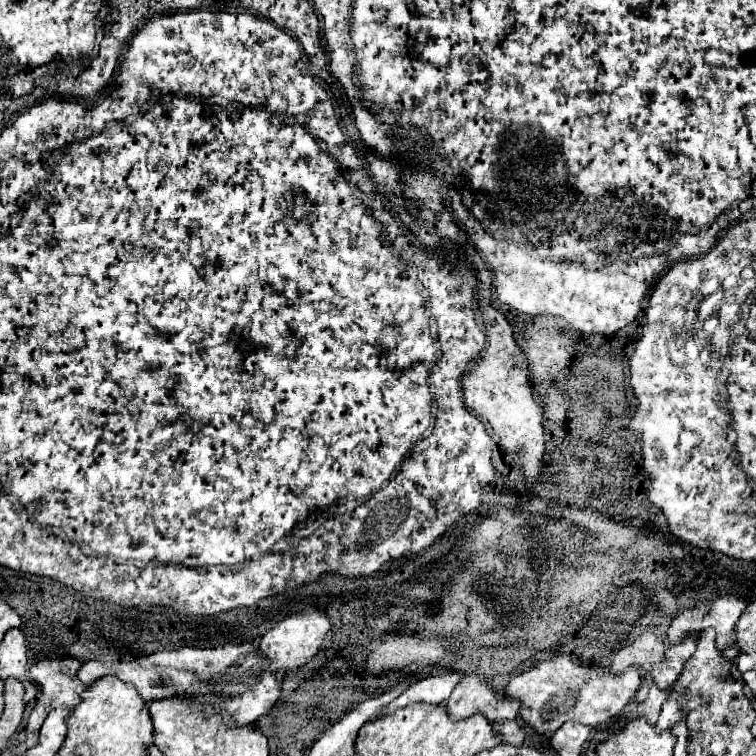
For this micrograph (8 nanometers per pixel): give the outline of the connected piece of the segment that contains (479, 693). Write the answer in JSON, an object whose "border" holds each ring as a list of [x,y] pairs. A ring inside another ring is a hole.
{"border":[[[474,676],[476,680],[460,680],[458,686],[452,690],[448,702],[446,702],[446,712],[452,720],[464,720],[470,718],[472,714],[484,714],[490,722],[508,718],[514,720],[518,716],[520,704],[514,700],[498,698],[492,688],[484,682],[484,678]]]}

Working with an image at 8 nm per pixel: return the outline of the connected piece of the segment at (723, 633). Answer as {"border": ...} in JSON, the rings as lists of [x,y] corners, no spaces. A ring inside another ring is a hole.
{"border":[[[726,596],[726,598],[718,598],[712,604],[712,618],[716,618],[716,642],[718,648],[728,648],[734,642],[734,626],[740,618],[740,614],[744,612],[746,602],[742,598],[736,596]]]}

